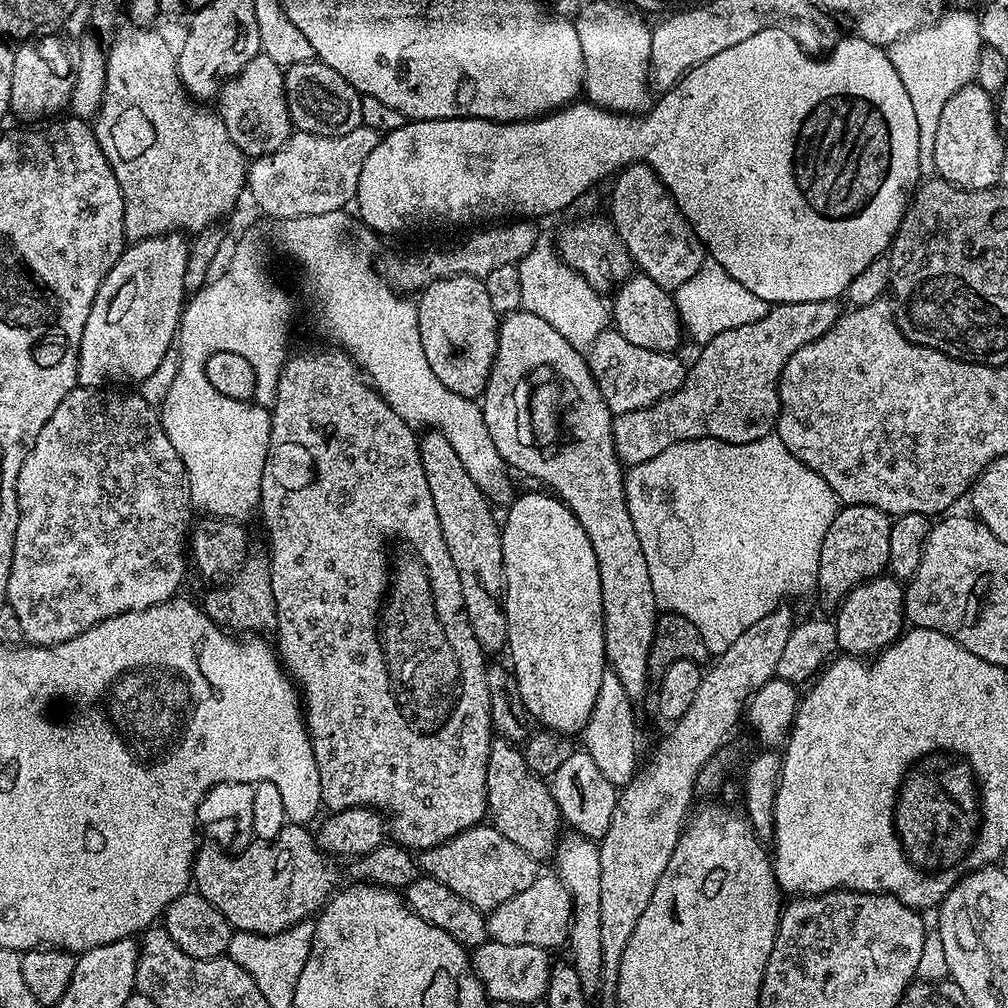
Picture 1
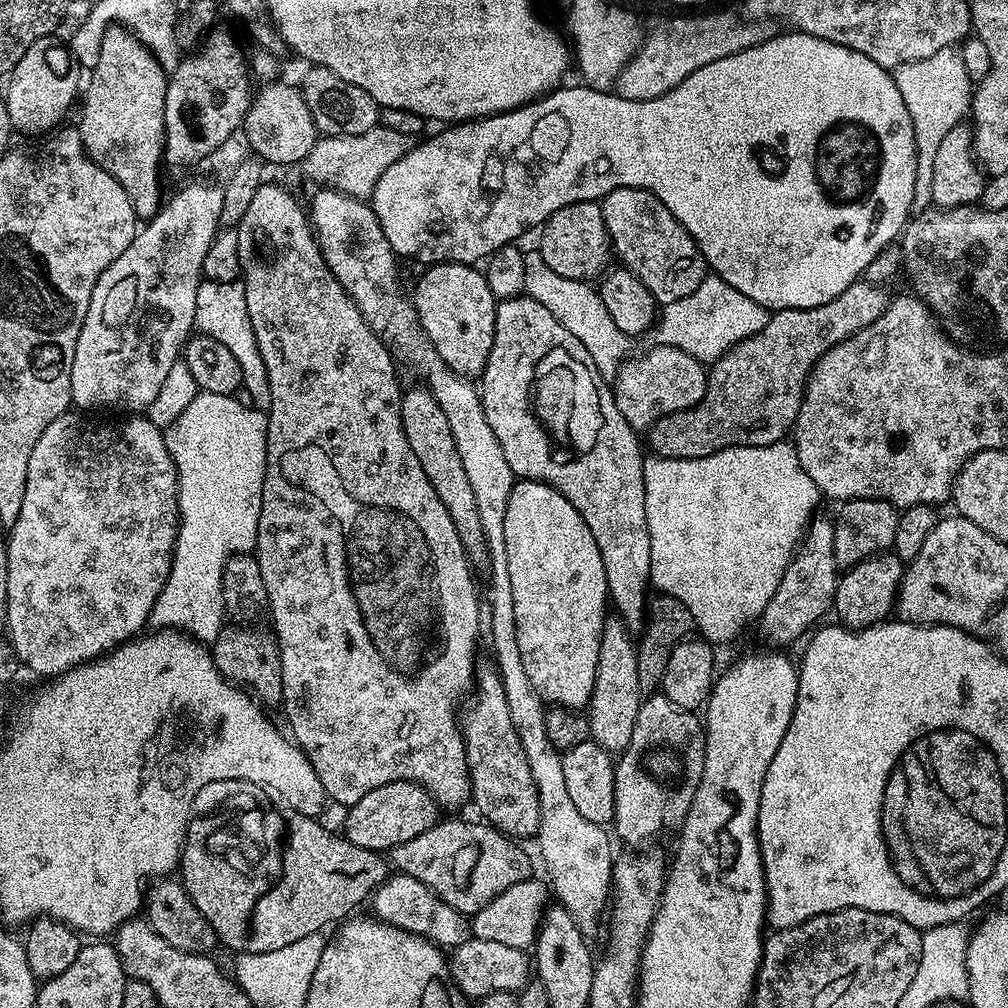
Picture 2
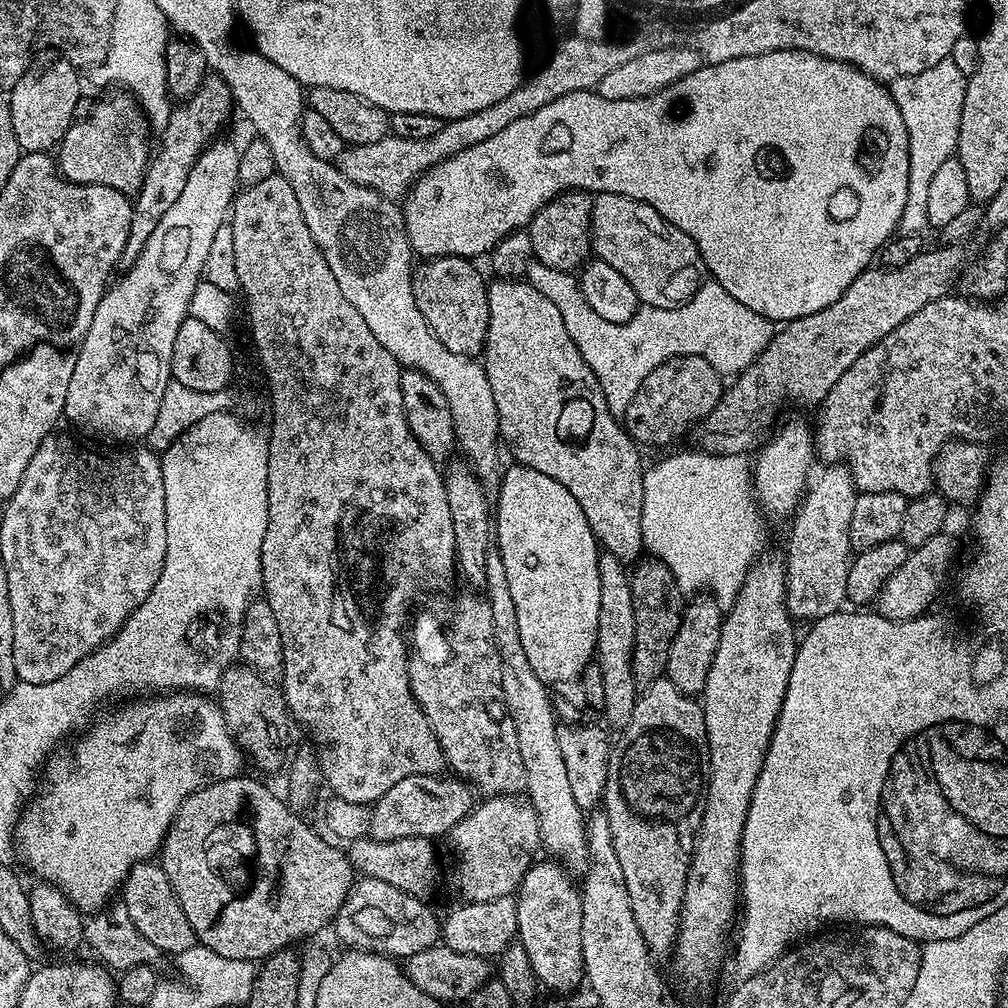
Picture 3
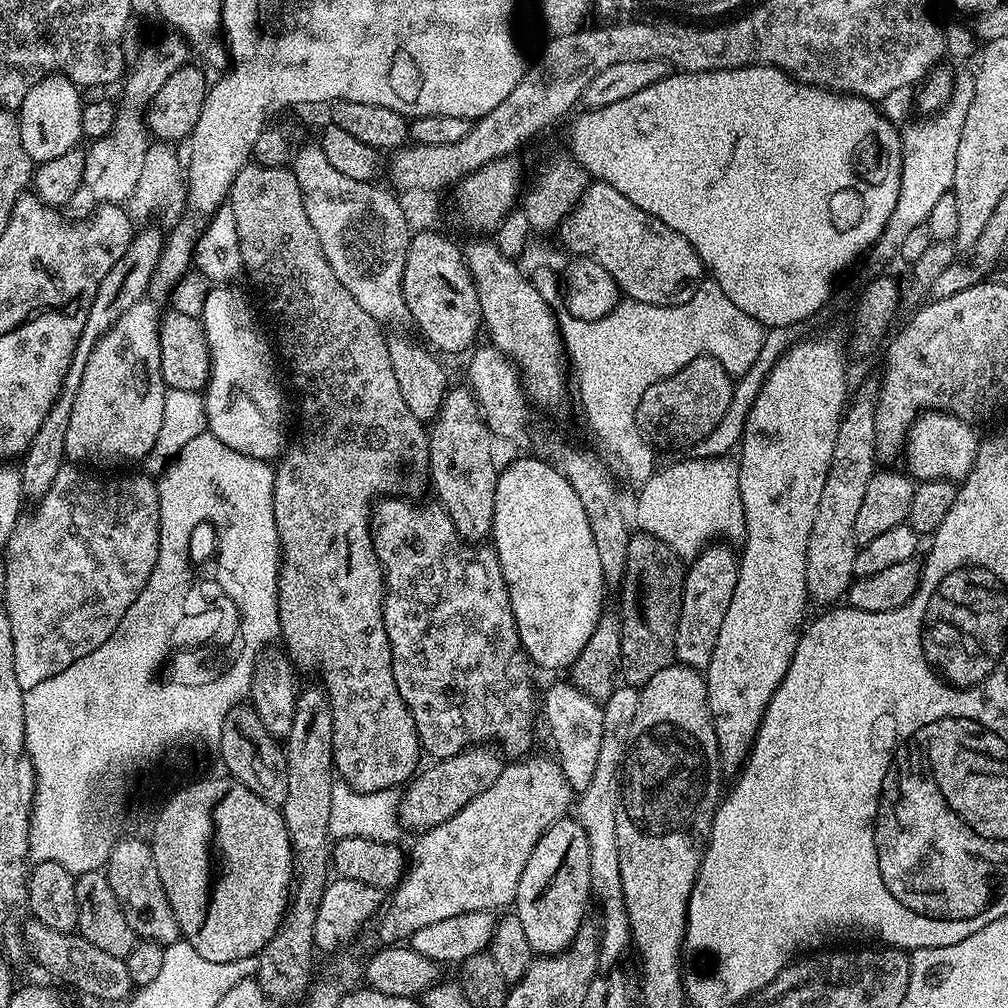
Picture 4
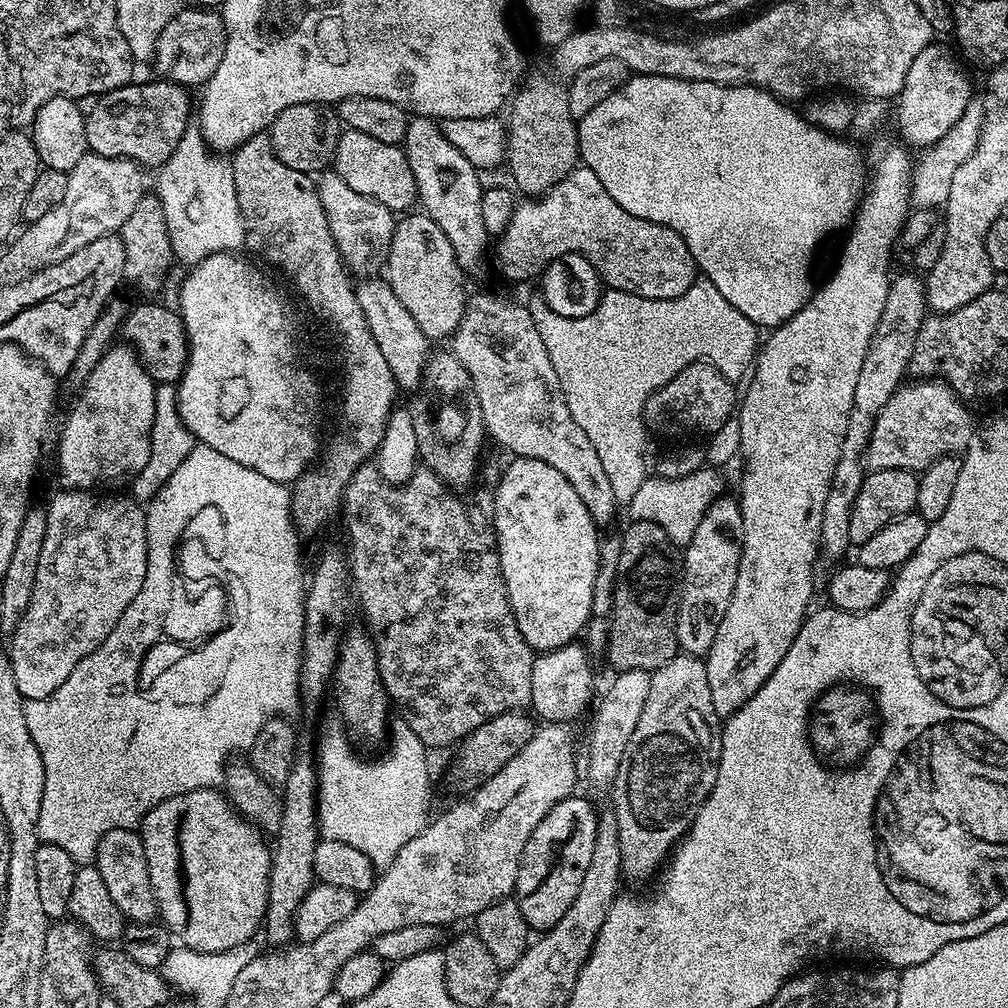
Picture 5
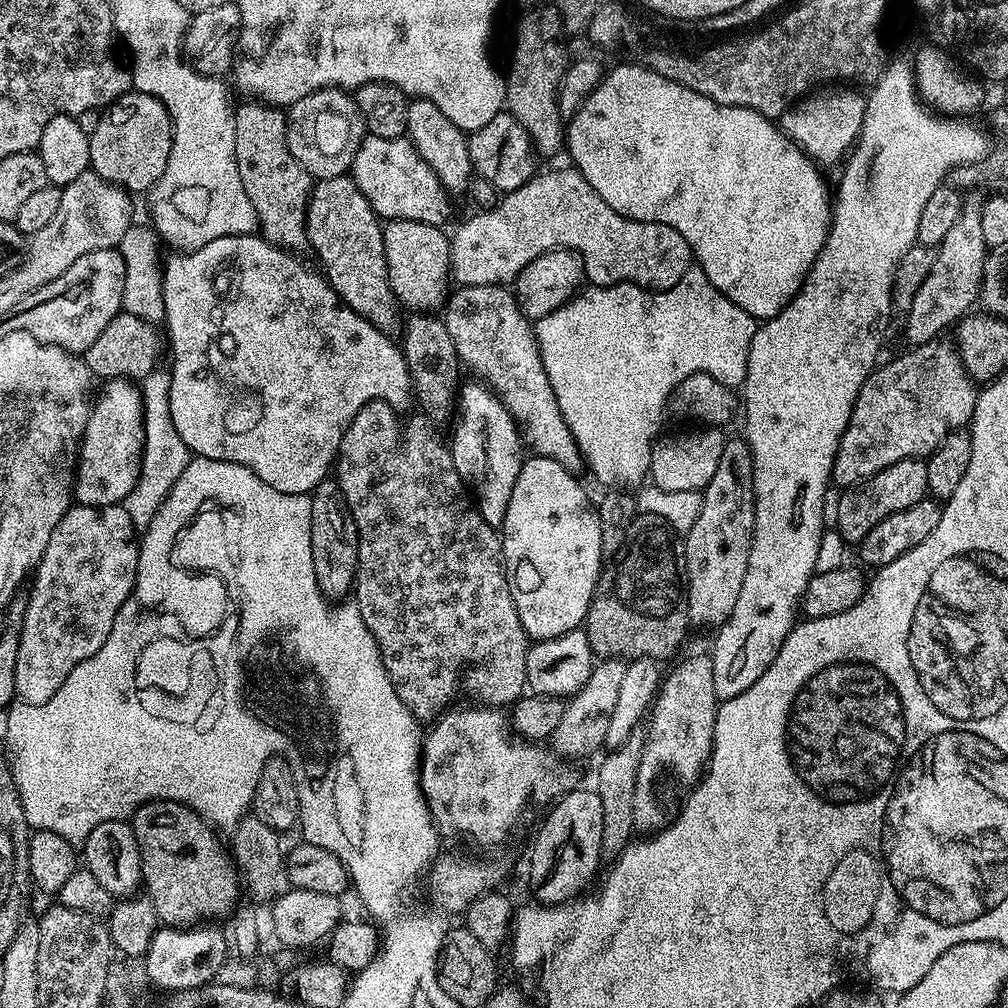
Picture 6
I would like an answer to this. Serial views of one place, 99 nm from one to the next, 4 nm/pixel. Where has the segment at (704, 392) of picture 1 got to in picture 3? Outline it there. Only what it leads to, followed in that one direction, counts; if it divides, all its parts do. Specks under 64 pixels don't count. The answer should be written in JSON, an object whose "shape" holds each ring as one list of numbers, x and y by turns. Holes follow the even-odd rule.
{"shape":[[959,244,936,246,933,252,925,250,910,258,906,266,869,266,862,274,858,274,858,278,854,278,854,282,850,282,838,302,814,314,787,321,783,325,784,332,777,331,773,335,772,341,768,343,766,350,762,350,762,354,758,354,755,362,746,371,739,373,729,383,733,383,729,388,727,385,721,391,718,406,714,406,714,410,710,410,710,414,706,414,706,418,699,420,691,429,690,436,696,439,695,447,712,456,743,456,751,453,769,435,770,429,777,423,776,415,787,396,800,404,819,405,830,394,834,382,838,382,838,378,842,378,842,374,846,374,846,370,850,370,850,366,854,366,854,362,858,362,858,358,862,358,862,354,866,354,870,346,886,338,890,330,902,326,906,318,918,314,922,306,930,306,930,302,949,295,957,287,966,268,963,250]]}

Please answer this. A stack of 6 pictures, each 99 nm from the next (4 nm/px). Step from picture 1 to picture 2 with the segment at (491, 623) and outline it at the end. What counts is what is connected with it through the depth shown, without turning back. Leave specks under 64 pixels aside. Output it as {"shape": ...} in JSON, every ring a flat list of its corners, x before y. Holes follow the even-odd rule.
{"shape":[[427,387,412,388,400,397,400,413,402,414,402,430,406,430,406,438,410,442,410,450,414,450,418,463,426,478,430,478,430,486,434,486,434,494,442,498,442,506,450,514,454,522,454,530,458,530,458,538,464,551,473,565,483,565,488,558,484,548,482,518,478,518,478,505,474,503,474,490,470,486,466,469,462,467,462,458,458,455,458,446,454,443,454,430,450,430,450,422,446,419,446,410,438,406,432,391]]}

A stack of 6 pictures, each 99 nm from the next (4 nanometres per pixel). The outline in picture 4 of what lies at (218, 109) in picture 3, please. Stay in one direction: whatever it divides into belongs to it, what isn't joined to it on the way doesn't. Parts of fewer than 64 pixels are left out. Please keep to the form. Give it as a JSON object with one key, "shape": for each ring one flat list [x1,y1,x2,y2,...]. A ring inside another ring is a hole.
{"shape":[[137,231,132,237,130,246,126,246,126,254,110,266,110,274,102,278,102,286,98,286,98,294,94,302,90,302,90,310,86,314,86,326,82,326,82,334,78,338,78,346,74,346,74,354,70,366,66,370,66,378,62,382,62,390,50,406,50,414,38,426,38,434,34,434,34,440,21,457,20,463,20,485,23,486,25,497,39,500,43,497,58,470,64,466,66,430,70,426,70,410,74,410,74,398,78,398,78,386,82,384,82,370,86,370,86,362,90,362,90,354,94,354,94,346,98,346,100,339,140,300,149,295,152,286,152,276,156,273,156,267,160,261,160,255,164,249,166,236,160,232]]}

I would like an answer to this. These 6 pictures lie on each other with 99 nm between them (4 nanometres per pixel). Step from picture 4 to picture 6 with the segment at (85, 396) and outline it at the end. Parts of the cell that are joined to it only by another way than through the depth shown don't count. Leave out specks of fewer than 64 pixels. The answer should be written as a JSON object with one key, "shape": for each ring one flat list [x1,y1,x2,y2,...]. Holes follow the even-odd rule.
{"shape":[[128,378,109,380,103,387,80,440,74,485,75,503,95,508,124,503,138,482,144,452,144,407,139,387]]}

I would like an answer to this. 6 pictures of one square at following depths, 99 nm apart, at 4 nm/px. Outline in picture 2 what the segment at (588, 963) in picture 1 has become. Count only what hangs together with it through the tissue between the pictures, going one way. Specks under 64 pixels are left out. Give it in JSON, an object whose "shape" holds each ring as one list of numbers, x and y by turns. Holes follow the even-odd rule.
{"shape":[[323,186,315,189,316,193,312,196,312,208,310,207,310,223,314,229,314,235,320,245,322,254,324,255,324,261,328,263,328,269,334,274,334,278,338,278,338,282,346,290,346,294,352,297,353,302,358,306,358,310,364,315,365,320,368,321,368,325,376,331,381,337,388,338,388,335,392,332,392,324,388,321,388,316,401,316,402,319,408,320,408,324,413,328,412,332,412,352,416,355,416,364,420,367,420,372,425,376,426,386,429,391,432,391,434,398,438,402,438,406,442,406,442,410,446,410,446,419,450,422,450,430,454,430,454,443,458,446,458,455,462,458,462,467,466,469,470,486,474,490,474,503,478,505,478,518,482,518,482,532,484,534,484,548,488,552,488,558,486,561,486,569,488,568,488,582,490,584,490,590,488,592,488,598,486,594,486,605,490,608,491,615,491,636,494,640,490,645,490,651,496,655,495,667,500,673,500,681,504,687,504,693,506,694,506,706,510,706,510,722,514,722,514,730,518,730,518,738,522,742,522,750,526,754,526,762,530,762,530,774,534,778,534,786,538,790,538,802,540,803,540,831,538,833,538,841,540,840,540,856,544,859,544,868,548,871,547,883,550,885,551,891,556,896,561,907,564,907,570,914,570,918,574,918,574,922,578,926,578,930,586,938,592,938,592,935,600,928,600,919,605,919,606,909,610,904,610,893,612,892,612,865,614,863,614,855,612,856,612,840,609,829,602,824,595,824,590,822,587,818,582,818,582,813,576,809,574,802,570,799,570,793,568,793,566,787,566,778,562,774,562,762,560,761,561,753,556,751,556,747,552,744,552,739,548,736,546,730,546,718,544,717,546,711,545,701,540,699,538,693,534,690,534,686,530,686,530,678,526,678,526,666,522,666,522,653,518,650,518,622,514,622,514,589,510,586,510,562,506,562,506,506,510,502,510,490,512,485,516,483,517,476,510,470,510,462,506,462,506,454,502,454,502,446,498,446,498,438,494,438,494,430,490,430,490,422,486,422,486,414,484,413,484,407,480,401,480,389,469,377,459,376,454,370,450,370,444,365,438,358,438,354,434,350,434,346,426,338,424,331,419,328,420,320,416,317,416,310,411,299,403,300,400,297,400,284,396,281,396,263,398,263,398,257,396,251,390,246,390,242,386,240,386,234,382,234,382,226,378,222,378,218,374,214,371,203,359,200,356,196,347,196,344,192,339,192,333,188,325,188]]}

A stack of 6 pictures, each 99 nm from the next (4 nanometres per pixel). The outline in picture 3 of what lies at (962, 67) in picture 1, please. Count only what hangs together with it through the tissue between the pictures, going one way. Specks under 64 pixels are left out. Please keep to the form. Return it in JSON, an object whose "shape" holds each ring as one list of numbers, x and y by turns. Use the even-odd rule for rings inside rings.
{"shape":[[946,59,930,66,930,70,922,70,922,74,910,74,909,76,899,76,890,82,890,91,894,102,898,106,898,111,902,114,902,122,906,122,908,131,908,145,910,146,910,182,908,183,908,193,906,194,906,207,902,209,900,219,899,235,920,234,923,228,929,227,926,218,926,197,930,181,934,179,934,173,942,162,953,159,956,156,956,143,958,142,958,130,962,122,962,102,966,98,966,86,968,77,958,71,958,66,954,66,952,59]]}

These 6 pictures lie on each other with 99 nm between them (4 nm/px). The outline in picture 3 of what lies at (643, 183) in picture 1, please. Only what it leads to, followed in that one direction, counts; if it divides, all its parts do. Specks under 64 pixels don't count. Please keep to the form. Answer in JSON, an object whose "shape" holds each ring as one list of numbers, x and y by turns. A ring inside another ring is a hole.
{"shape":[[601,192,593,199,592,252,602,262,610,262,634,286,641,305,649,308,676,308,685,304,706,279,702,254,694,246,694,238,666,222,654,206,622,194]]}

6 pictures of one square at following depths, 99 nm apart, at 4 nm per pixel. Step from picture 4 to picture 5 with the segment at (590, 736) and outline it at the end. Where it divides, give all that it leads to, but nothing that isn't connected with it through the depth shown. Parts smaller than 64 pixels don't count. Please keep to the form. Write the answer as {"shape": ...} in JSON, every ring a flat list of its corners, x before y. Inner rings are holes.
{"shape":[[573,642,549,652,539,653,533,659,530,674,530,708,537,717,545,716,543,719,548,722,572,722,575,716,589,711,593,703,592,668,588,665,589,653,578,645,579,643]]}

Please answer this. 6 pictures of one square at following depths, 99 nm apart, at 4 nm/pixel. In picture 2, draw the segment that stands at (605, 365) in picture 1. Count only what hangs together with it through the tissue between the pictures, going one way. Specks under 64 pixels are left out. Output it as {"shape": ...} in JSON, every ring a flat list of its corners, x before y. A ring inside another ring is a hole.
{"shape":[[656,344,649,352,635,356,625,360,614,377,616,405,632,428,647,430,663,416,702,402,708,385,708,368,686,354,686,350,678,350,669,344]]}

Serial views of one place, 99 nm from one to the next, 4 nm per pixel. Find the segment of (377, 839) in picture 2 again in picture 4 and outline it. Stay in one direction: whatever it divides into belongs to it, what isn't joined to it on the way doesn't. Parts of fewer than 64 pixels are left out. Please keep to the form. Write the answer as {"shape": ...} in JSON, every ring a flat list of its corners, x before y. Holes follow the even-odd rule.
{"shape":[[469,746,463,752,454,754,445,760,436,760,433,768,425,767,412,777,403,789,398,800,398,819,401,829,412,831,412,834,428,832,434,826,454,818,466,802,474,802,482,790,490,790,502,774,505,761,501,753,492,746]]}

